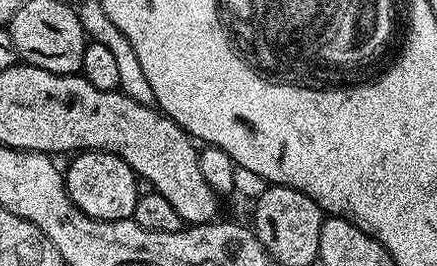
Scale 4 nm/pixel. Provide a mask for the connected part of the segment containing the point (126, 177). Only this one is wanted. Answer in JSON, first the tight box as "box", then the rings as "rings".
{"box":[63,150,139,220],"rings":[[[87,150],[78,153],[73,160],[69,167],[64,167],[63,173],[67,192],[80,210],[99,220],[133,217],[139,193],[139,179],[118,154],[108,154],[105,150]]]}

